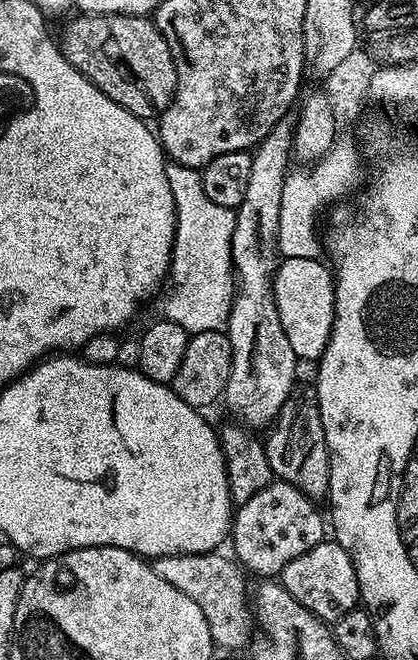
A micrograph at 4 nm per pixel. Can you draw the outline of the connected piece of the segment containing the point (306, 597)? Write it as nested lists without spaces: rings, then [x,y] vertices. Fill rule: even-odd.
[[[325,538],[318,546],[306,550],[306,554],[298,554],[294,562],[286,562],[278,580],[286,591],[294,594],[298,602],[302,602],[302,606],[306,606],[310,614],[325,622],[341,620],[360,604],[358,574],[354,570],[354,562],[341,544],[332,538]]]

